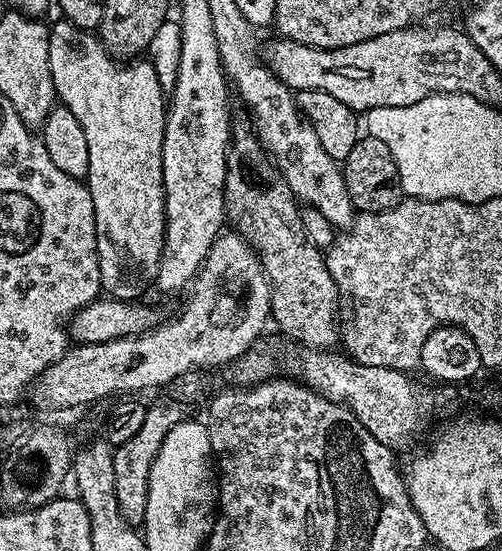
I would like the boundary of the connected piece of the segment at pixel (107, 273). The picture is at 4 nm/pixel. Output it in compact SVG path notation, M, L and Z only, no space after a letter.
M56 19L56 24L50 25L49 34L49 70L53 70L53 86L58 103L64 104L81 122L81 130L85 130L85 143L89 146L89 174L85 181L89 194L93 198L93 214L97 226L97 258L101 266L102 291L108 297L117 300L138 301L139 296L148 287L154 285L155 275L159 269L159 259L163 249L163 231L165 230L165 198L163 197L163 135L165 134L165 122L167 121L167 105L165 89L157 78L157 70L153 70L150 59L135 58L130 62L120 62L116 57L104 48L98 35L90 31L78 28L67 23L66 20Z

